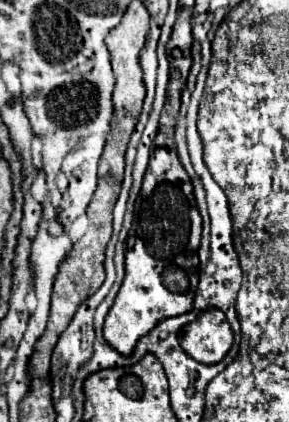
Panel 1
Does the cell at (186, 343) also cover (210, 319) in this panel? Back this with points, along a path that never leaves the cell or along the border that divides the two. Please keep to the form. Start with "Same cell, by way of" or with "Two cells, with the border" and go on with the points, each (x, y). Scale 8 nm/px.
Same cell, by way of (200, 332)

